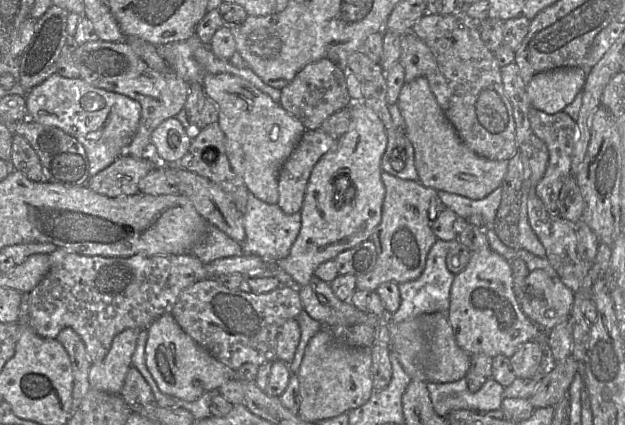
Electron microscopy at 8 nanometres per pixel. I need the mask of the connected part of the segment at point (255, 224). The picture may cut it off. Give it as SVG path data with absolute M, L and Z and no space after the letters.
M248 192L246 212L244 214L245 240L240 244L243 255L259 256L269 264L281 286L296 287L289 274L275 266L275 263L287 257L301 229L301 212L286 214L277 204L268 204Z

